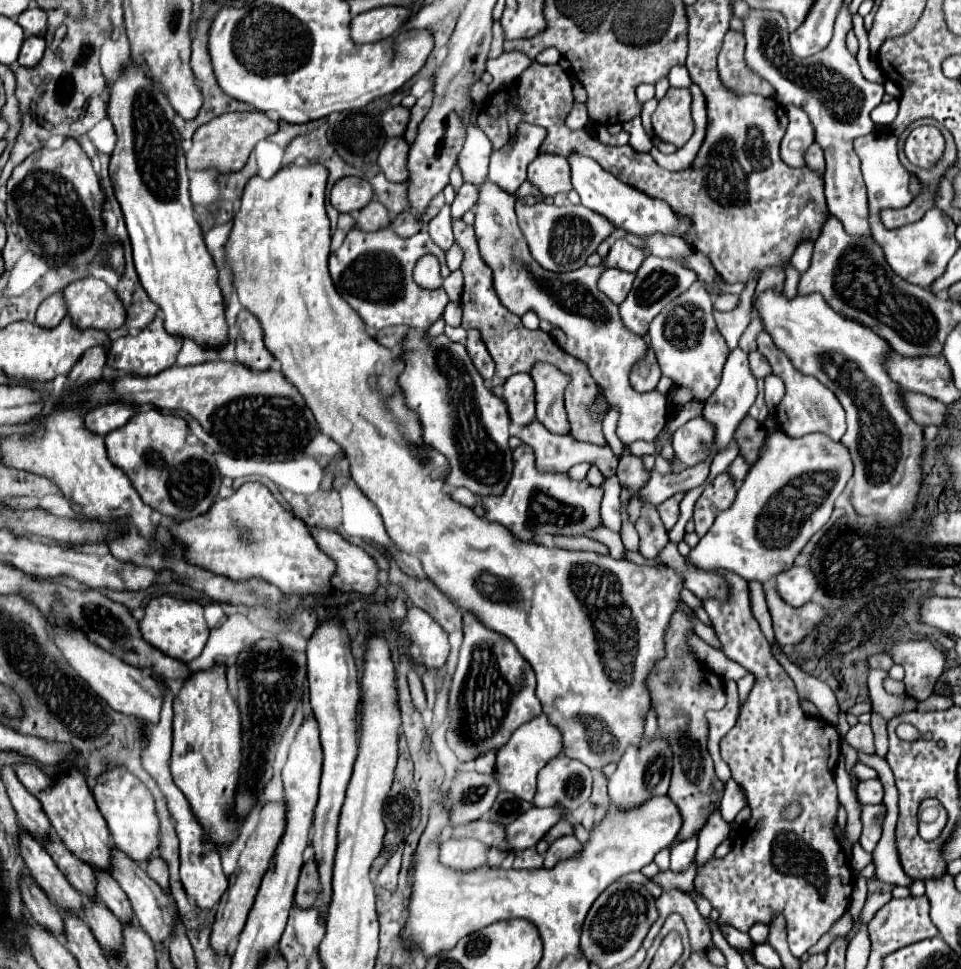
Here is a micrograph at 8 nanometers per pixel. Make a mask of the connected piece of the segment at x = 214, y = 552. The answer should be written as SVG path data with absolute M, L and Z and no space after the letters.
M247 482L239 490L235 490L229 498L219 498L211 510L203 516L191 518L187 522L171 522L169 526L175 540L185 548L185 558L195 566L205 566L207 570L233 578L233 580L249 580L249 578L263 578L275 584L283 594L329 594L331 584L329 578L335 572L333 560L323 554L313 540L307 524L287 512L269 492L267 486L259 482Z

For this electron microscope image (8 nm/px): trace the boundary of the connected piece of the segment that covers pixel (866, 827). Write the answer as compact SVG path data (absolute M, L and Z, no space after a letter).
M859 804L859 808L861 808L861 824L863 824L859 842L867 852L873 852L881 838L881 828L887 808L885 804Z

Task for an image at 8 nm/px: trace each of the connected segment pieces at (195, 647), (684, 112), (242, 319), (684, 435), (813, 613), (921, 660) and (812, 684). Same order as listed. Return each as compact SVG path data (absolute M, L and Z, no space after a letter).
M167 594L149 600L149 604L145 606L145 616L139 622L139 630L143 638L151 642L151 646L155 646L157 650L161 650L163 654L171 658L179 658L181 662L195 660L201 654L209 638L209 628L203 616L203 606L195 600L177 600Z
M669 88L659 102L659 112L651 116L655 136L681 148L693 134L691 94L687 88Z
M247 310L237 314L237 340L235 340L235 354L237 360L253 370L269 370L273 356L263 342L263 332L255 316Z
M697 416L677 428L673 434L673 450L679 462L687 468L703 462L707 454L715 448L715 430L711 422L707 422L703 416Z
M775 588L765 590L769 612L773 618L773 628L777 642L785 644L799 644L807 634L811 634L827 616L827 612L815 604L807 602L801 608L793 608L779 598Z
M927 640L911 642L891 642L887 652L893 656L895 664L905 668L905 688L917 700L925 700L933 694L935 682L945 670L945 652L937 650Z
M773 646L773 656L783 664L783 668L787 670L787 674L795 680L797 692L799 692L803 698L811 700L811 702L817 706L819 714L821 714L827 722L831 722L833 726L837 726L837 724L839 724L839 704L837 704L835 694L829 690L829 686L827 686L825 682L821 682L821 680L817 680L817 678L813 678L813 676L801 672L801 670L799 670L793 662L789 662L789 660L785 658L785 654L783 654L779 648L775 648L775 646Z

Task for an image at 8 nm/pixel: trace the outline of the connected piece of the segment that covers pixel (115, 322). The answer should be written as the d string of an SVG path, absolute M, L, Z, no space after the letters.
M93 276L71 282L65 288L65 302L69 316L81 330L93 326L109 332L121 328L127 318L127 310L115 290Z

